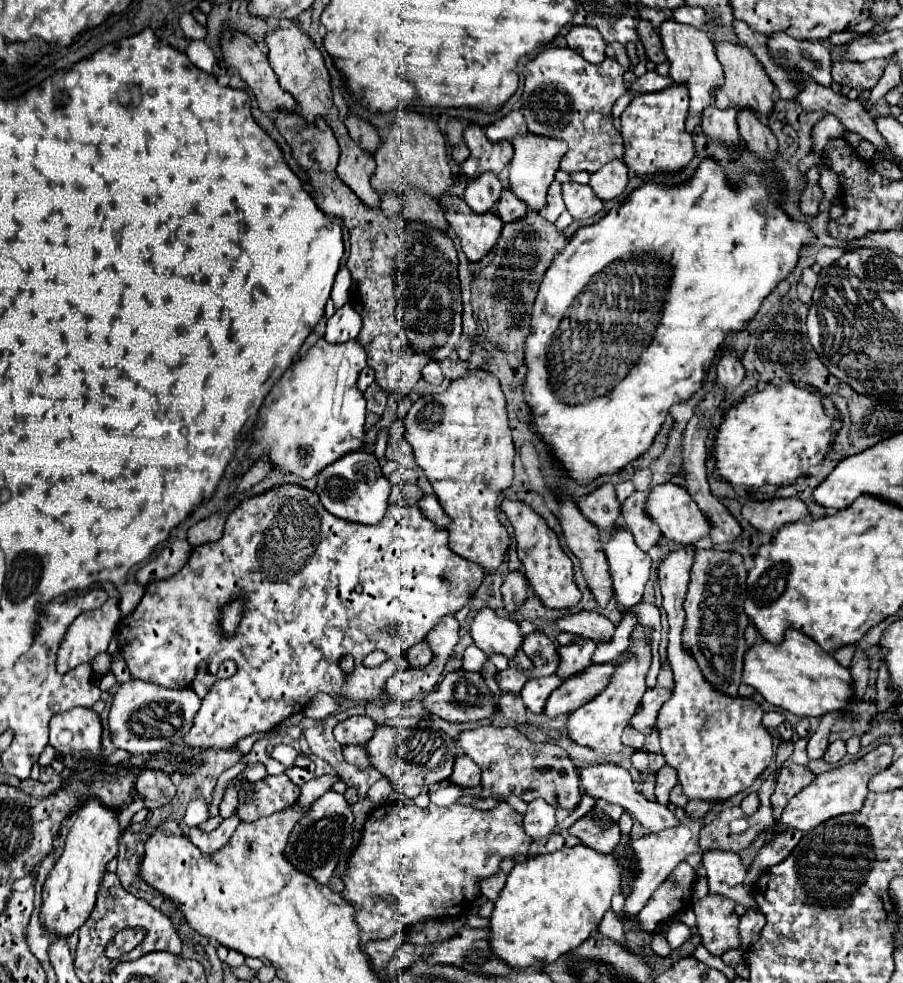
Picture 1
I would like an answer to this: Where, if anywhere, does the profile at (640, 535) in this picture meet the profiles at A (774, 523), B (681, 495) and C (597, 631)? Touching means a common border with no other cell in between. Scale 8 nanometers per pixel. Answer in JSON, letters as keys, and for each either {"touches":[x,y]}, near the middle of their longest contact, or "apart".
{"A":"apart","B":{"touches":[650,516]},"C":"apart"}

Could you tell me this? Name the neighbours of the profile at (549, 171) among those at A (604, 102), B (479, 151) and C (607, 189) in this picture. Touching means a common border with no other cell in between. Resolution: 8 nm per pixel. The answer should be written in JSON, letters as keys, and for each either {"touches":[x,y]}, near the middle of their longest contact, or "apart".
{"A":{"touches":[553,137]},"B":{"touches":[513,152]},"C":"apart"}

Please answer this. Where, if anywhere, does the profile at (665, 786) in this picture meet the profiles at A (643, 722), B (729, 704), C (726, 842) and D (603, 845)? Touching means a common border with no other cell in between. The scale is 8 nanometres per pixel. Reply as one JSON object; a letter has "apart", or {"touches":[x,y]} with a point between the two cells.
{"A":"apart","B":{"touches":[674,769]},"C":"apart","D":"apart"}

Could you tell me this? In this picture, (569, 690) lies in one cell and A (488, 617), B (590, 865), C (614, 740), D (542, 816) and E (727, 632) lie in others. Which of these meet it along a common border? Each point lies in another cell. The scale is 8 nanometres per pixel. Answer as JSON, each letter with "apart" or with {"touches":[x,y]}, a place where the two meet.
{"A":"apart","B":"apart","C":{"touches":[599,691]},"D":"apart","E":"apart"}

